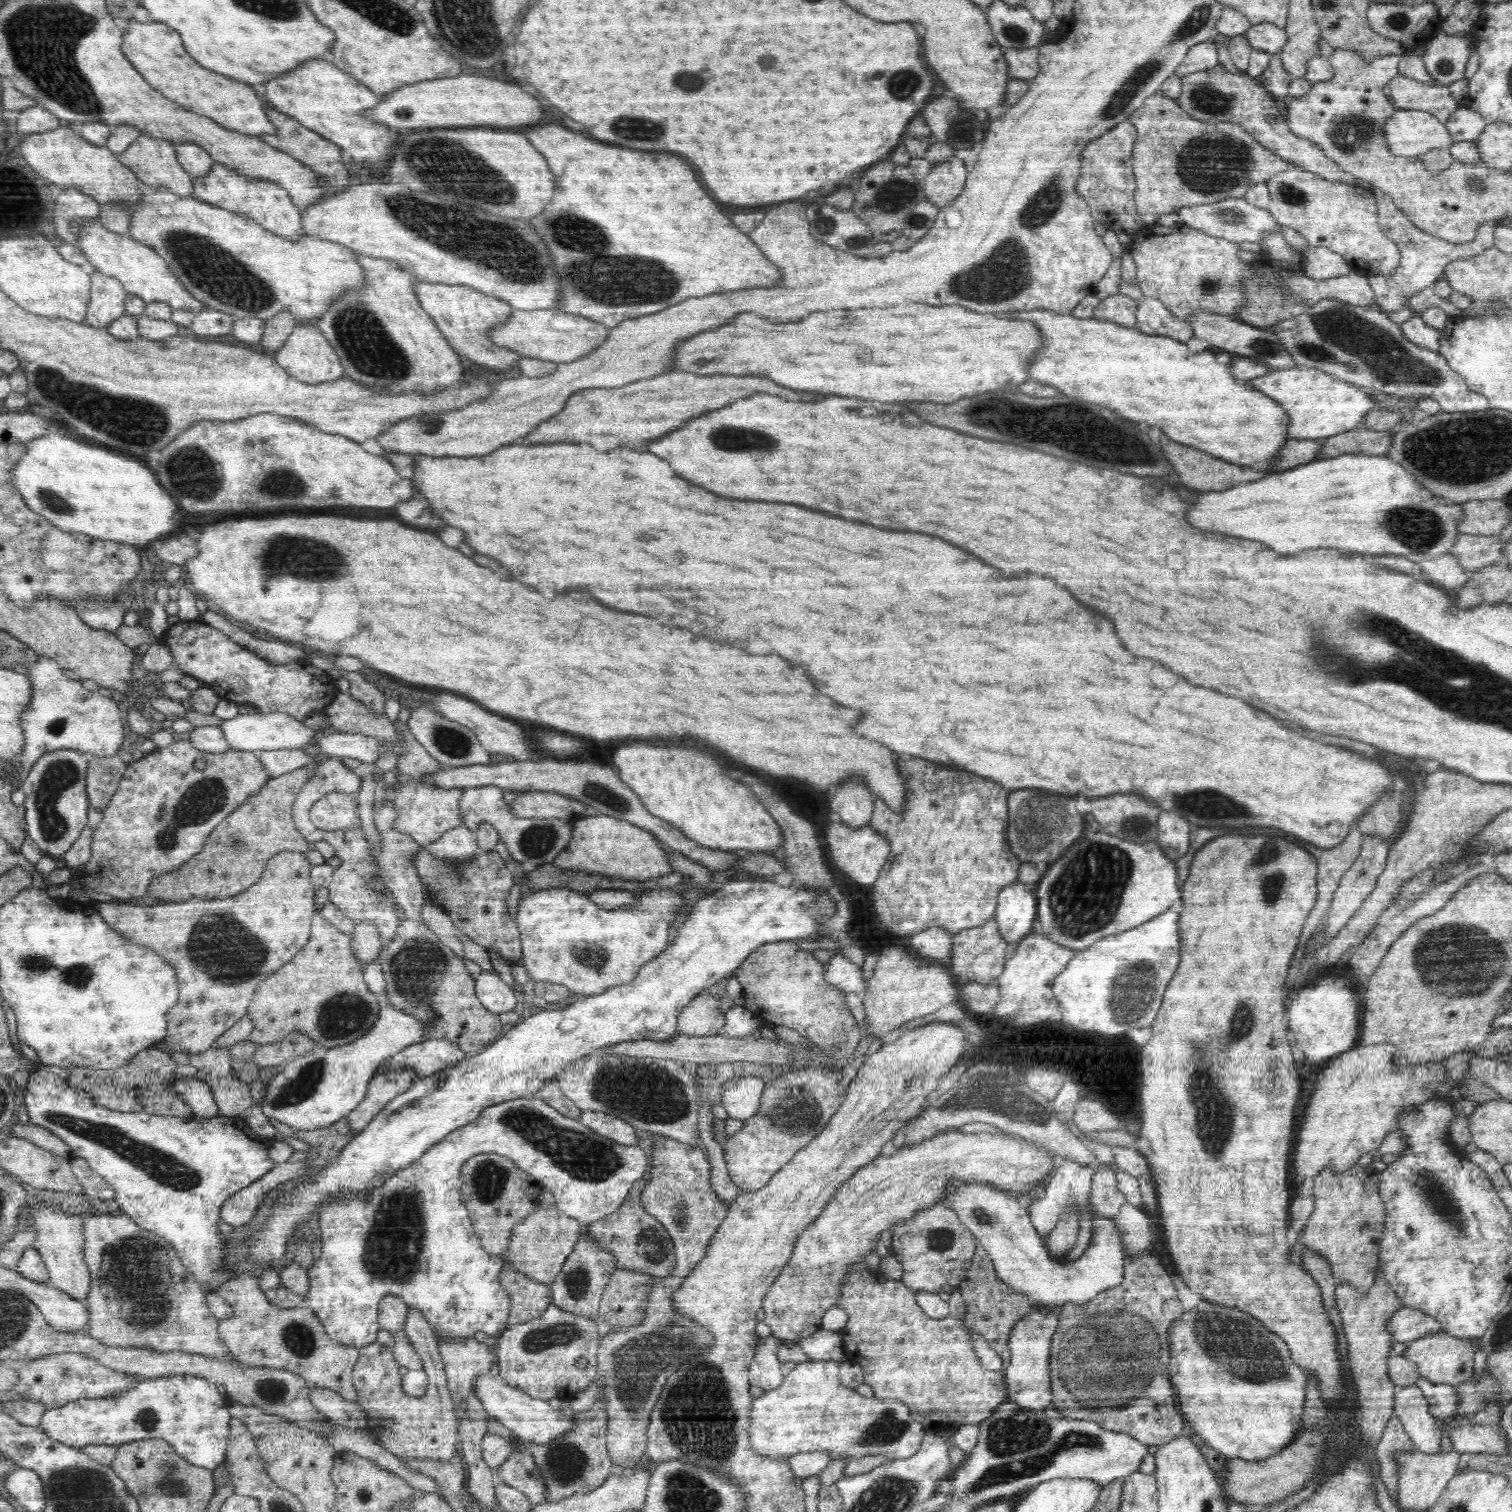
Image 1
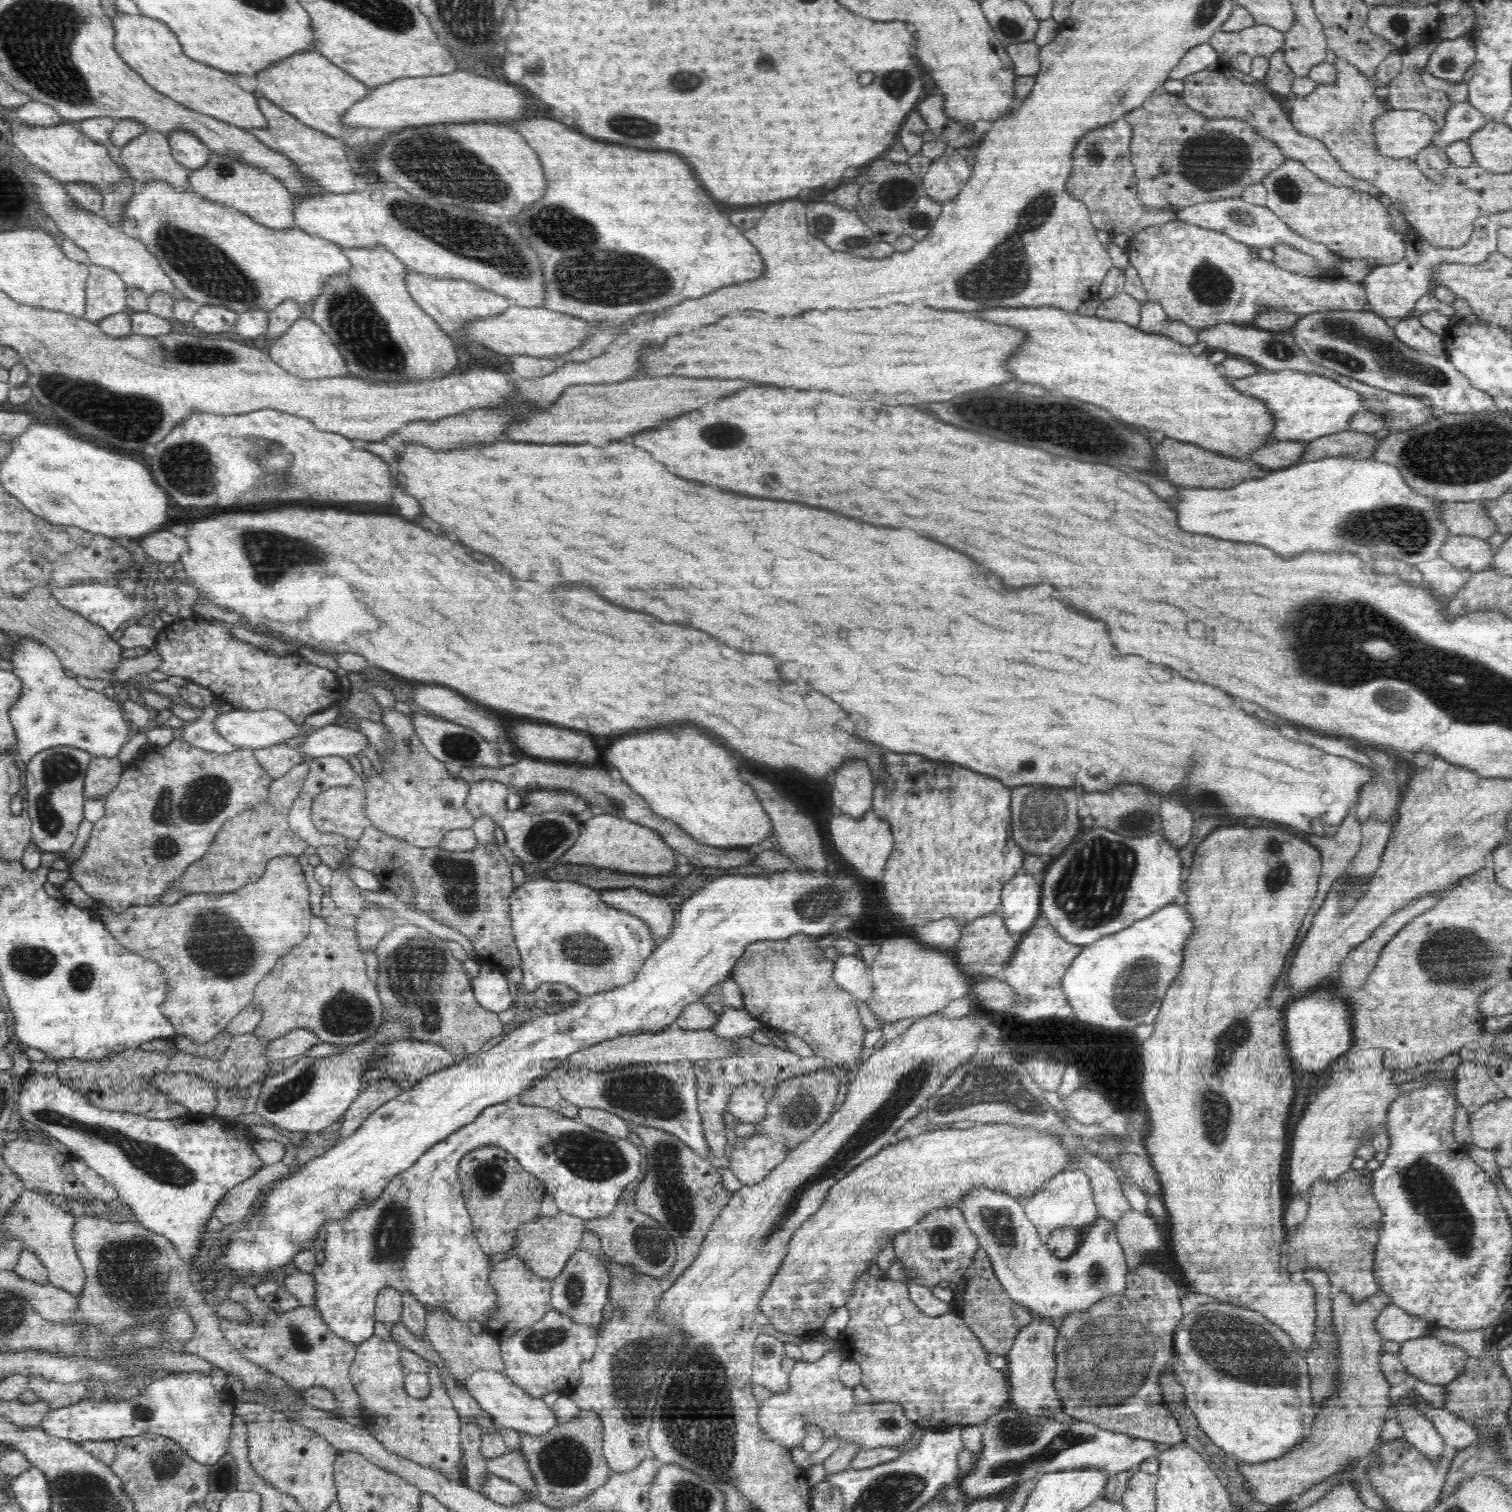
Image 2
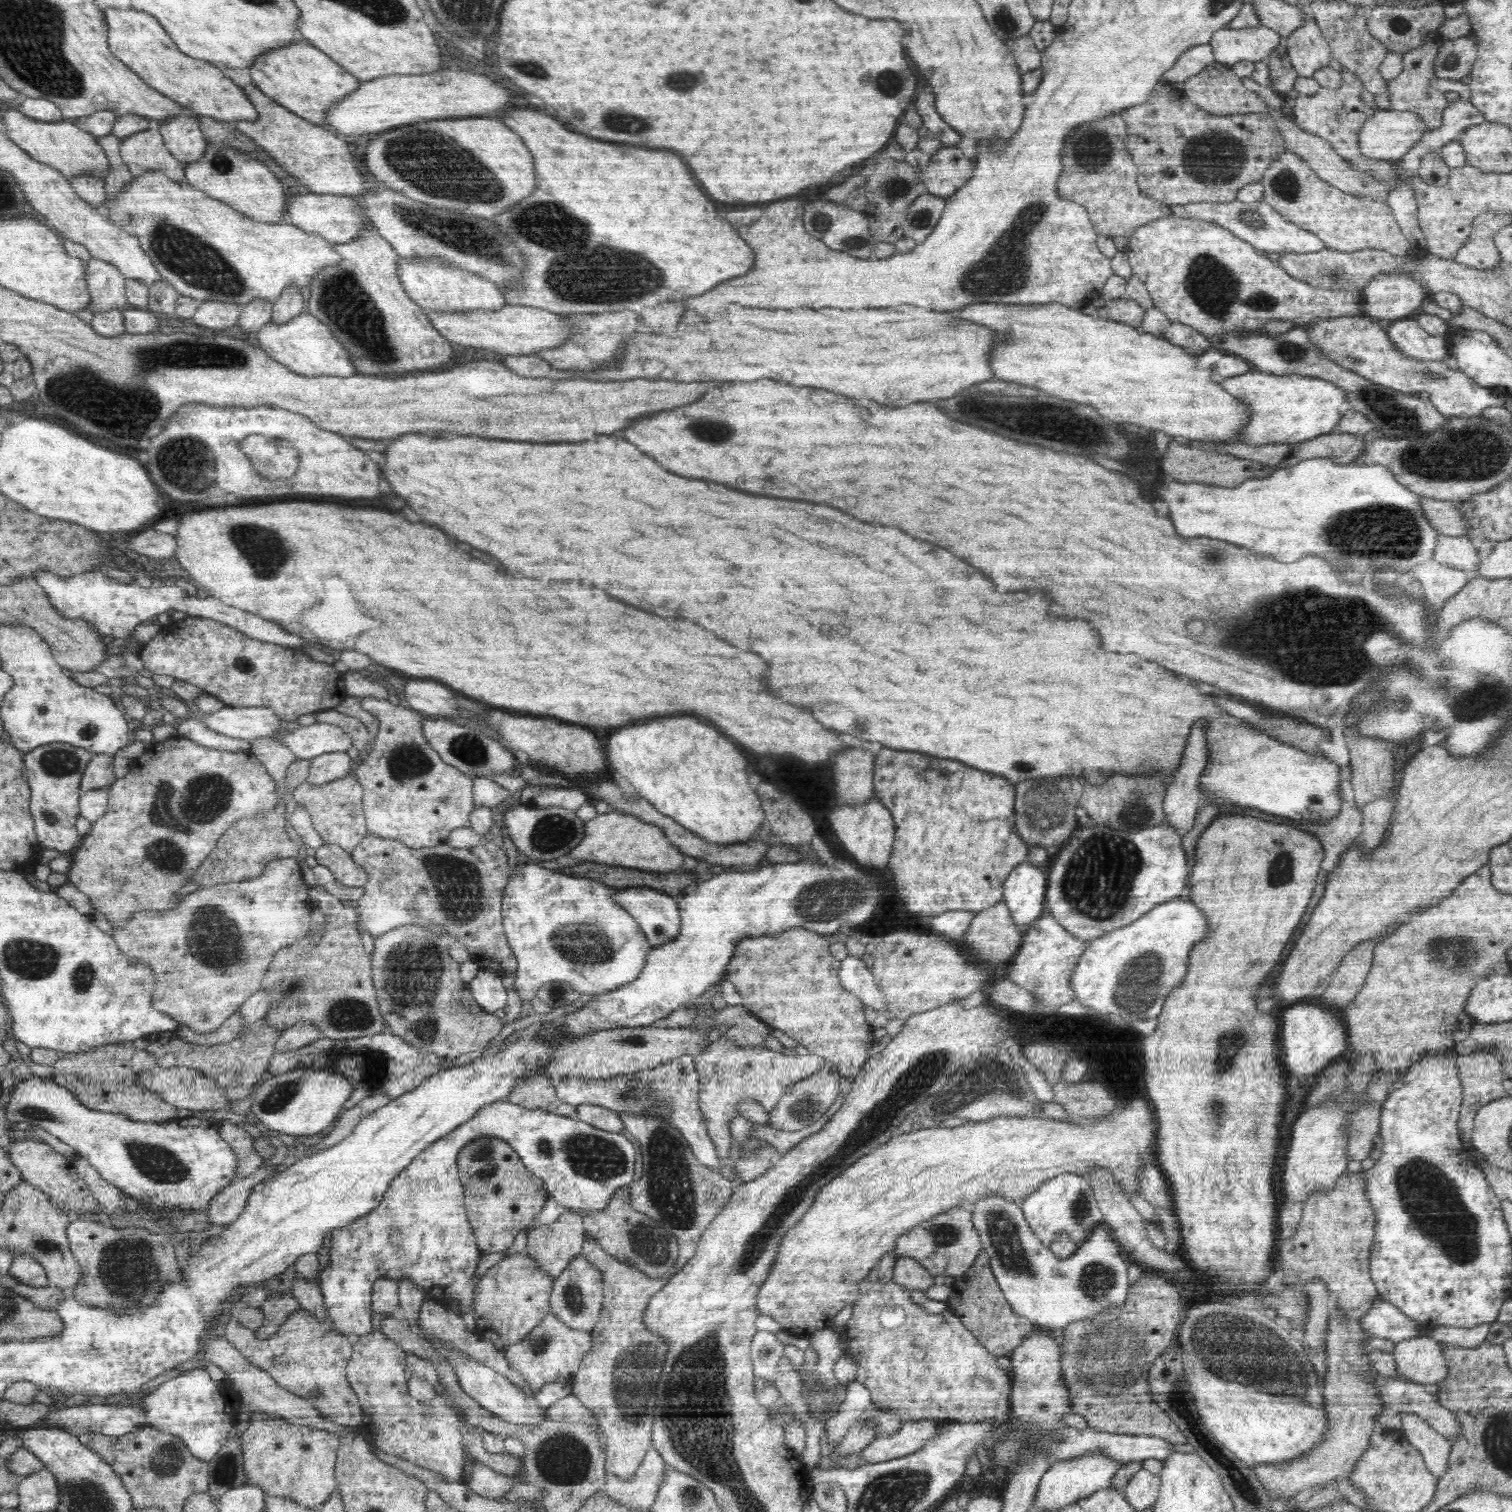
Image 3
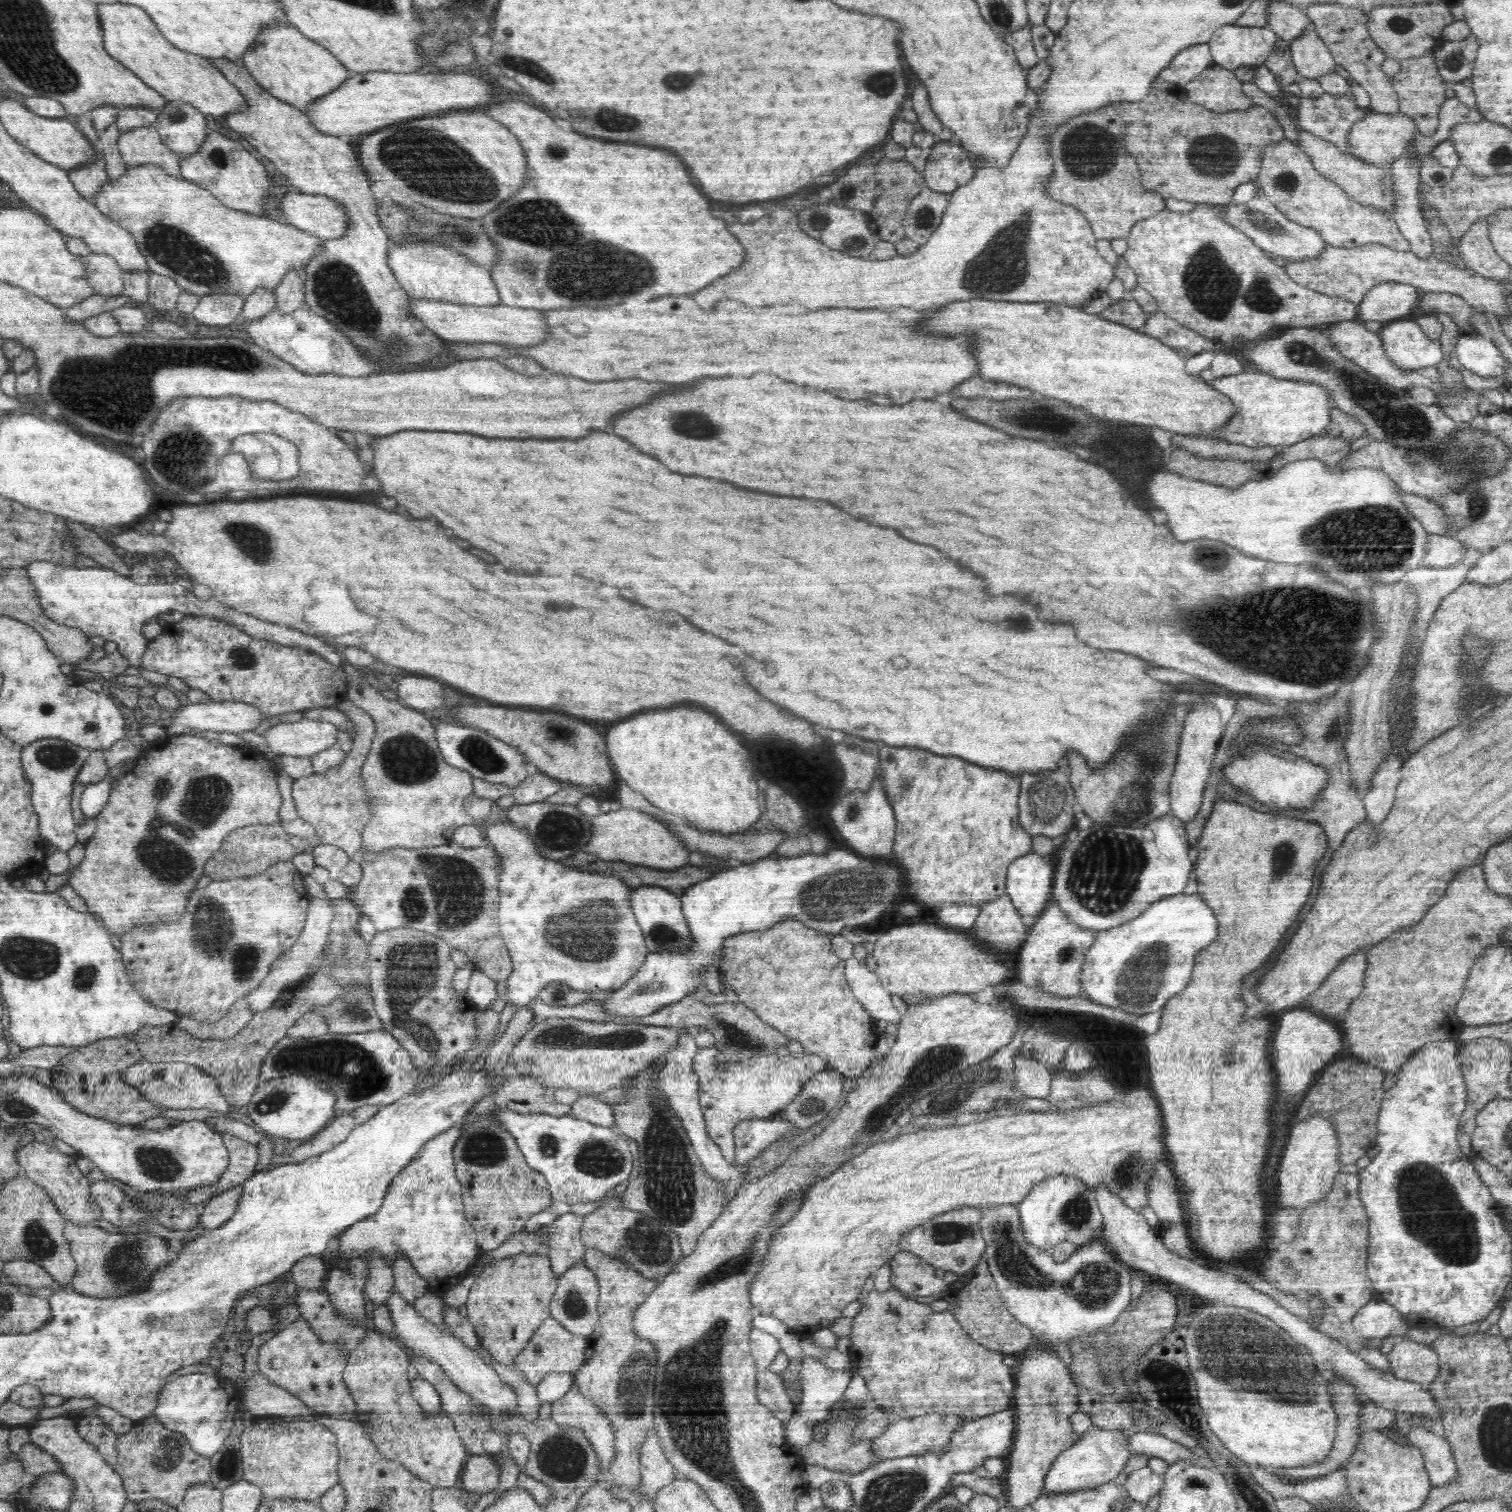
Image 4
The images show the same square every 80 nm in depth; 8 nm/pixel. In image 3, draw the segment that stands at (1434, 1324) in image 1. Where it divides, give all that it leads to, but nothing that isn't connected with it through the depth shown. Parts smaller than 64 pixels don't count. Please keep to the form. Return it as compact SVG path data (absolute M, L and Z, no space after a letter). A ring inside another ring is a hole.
M1374 1300L1366 1307L1368 1312L1360 1318L1359 1325L1372 1339L1388 1339L1398 1343L1420 1337L1420 1326L1390 1302Z

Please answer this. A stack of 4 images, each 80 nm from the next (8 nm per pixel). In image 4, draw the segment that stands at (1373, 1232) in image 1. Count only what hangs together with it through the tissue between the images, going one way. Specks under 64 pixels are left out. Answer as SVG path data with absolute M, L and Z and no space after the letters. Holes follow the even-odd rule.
M1338 1172L1324 1200L1312 1202L1301 1211L1294 1240L1270 1251L1269 1259L1262 1260L1259 1273L1266 1281L1276 1281L1276 1288L1285 1295L1307 1292L1322 1299L1326 1308L1334 1309L1342 1323L1351 1322L1368 1302L1377 1297L1365 1270L1369 1222L1358 1192L1358 1173Z

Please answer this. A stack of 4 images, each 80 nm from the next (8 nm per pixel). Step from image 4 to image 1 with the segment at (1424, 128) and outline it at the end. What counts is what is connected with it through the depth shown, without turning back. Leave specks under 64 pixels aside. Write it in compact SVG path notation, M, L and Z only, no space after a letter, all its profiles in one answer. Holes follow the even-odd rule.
M1399 74L1388 83L1388 88L1390 88L1389 98L1398 109L1423 110L1444 124L1460 106L1460 101L1450 95L1448 85L1432 86L1408 75Z

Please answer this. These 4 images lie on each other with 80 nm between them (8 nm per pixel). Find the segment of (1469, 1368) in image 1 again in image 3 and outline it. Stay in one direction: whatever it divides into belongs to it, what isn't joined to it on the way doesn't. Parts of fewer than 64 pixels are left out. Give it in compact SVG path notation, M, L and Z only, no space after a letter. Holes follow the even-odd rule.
M1414 1337L1396 1343L1394 1355L1397 1373L1415 1383L1438 1384L1448 1369L1440 1343L1430 1337Z

